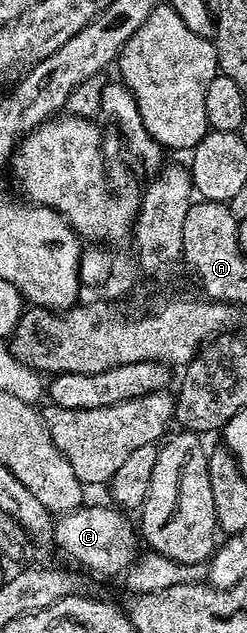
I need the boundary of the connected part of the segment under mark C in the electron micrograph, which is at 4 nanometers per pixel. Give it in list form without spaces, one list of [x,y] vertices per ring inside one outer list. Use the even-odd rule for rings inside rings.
[[[88,504],[77,507],[70,513],[60,515],[53,529],[53,540],[67,555],[83,567],[103,576],[122,575],[133,565],[139,554],[139,536],[134,523],[132,526],[124,513],[111,508]]]

